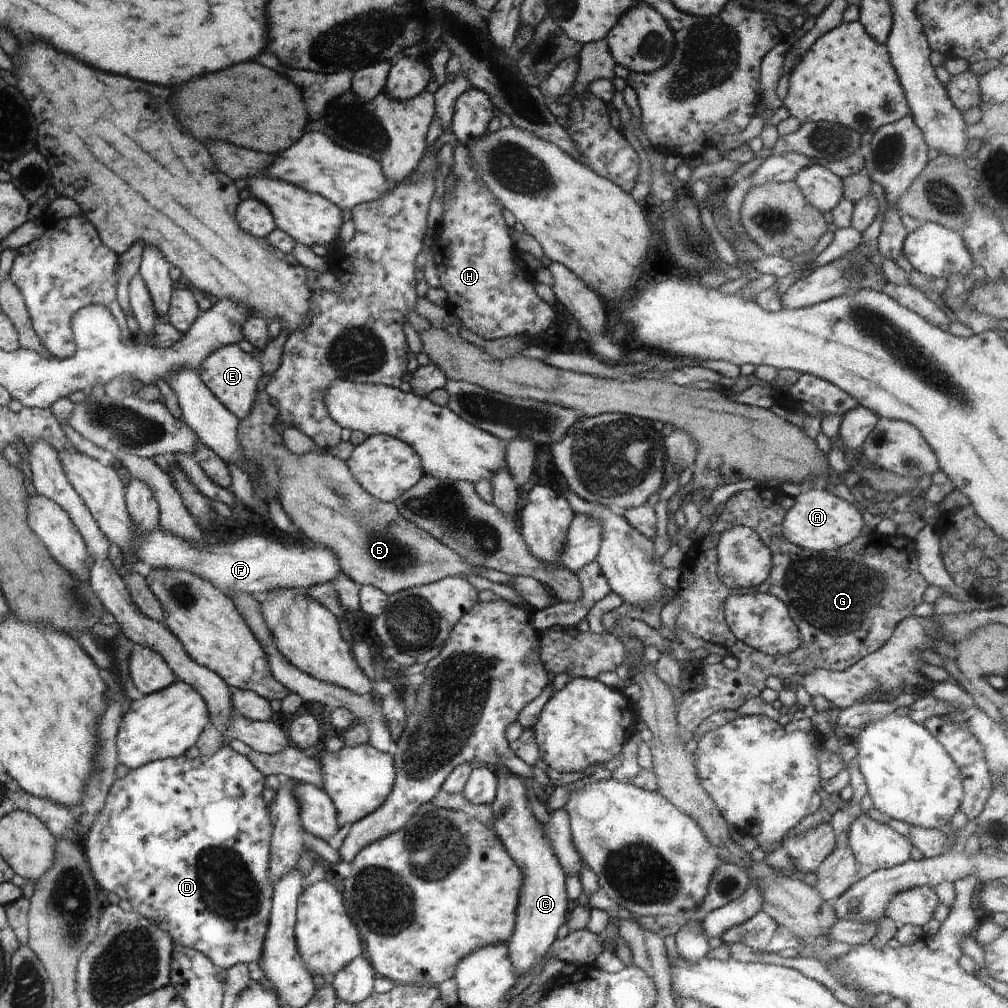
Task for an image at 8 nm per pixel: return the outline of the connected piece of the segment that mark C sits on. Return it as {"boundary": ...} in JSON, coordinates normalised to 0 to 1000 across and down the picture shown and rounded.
{"boundary":[[[494,759],[490,765],[492,765],[494,782],[491,793],[487,796],[490,812],[486,818],[519,867],[512,900],[511,922],[504,933],[506,952],[509,959],[515,962],[516,968],[542,946],[544,939],[553,932],[554,921],[562,915],[564,894],[562,887],[562,867],[550,845],[545,829],[528,807],[528,798],[522,791],[520,772],[500,759]]]}

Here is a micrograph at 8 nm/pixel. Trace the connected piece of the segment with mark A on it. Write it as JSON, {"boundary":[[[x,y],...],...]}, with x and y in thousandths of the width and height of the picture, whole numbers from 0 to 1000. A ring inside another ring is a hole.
{"boundary":[[[800,483],[788,496],[789,499],[781,506],[776,524],[777,531],[793,543],[812,548],[833,545],[853,531],[857,524],[851,501],[843,500],[825,487]]]}

